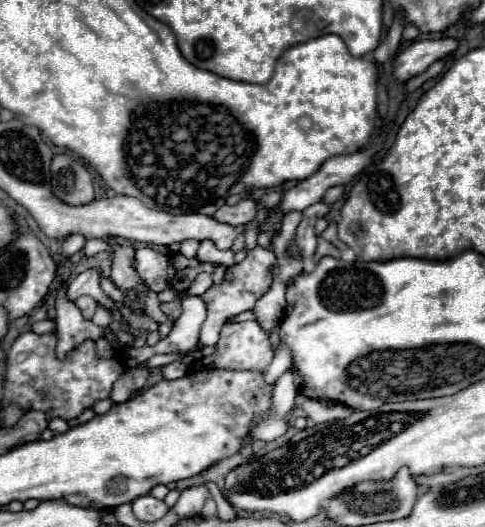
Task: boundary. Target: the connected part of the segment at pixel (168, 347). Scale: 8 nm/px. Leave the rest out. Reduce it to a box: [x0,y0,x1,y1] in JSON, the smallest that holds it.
[150,295,206,355]

